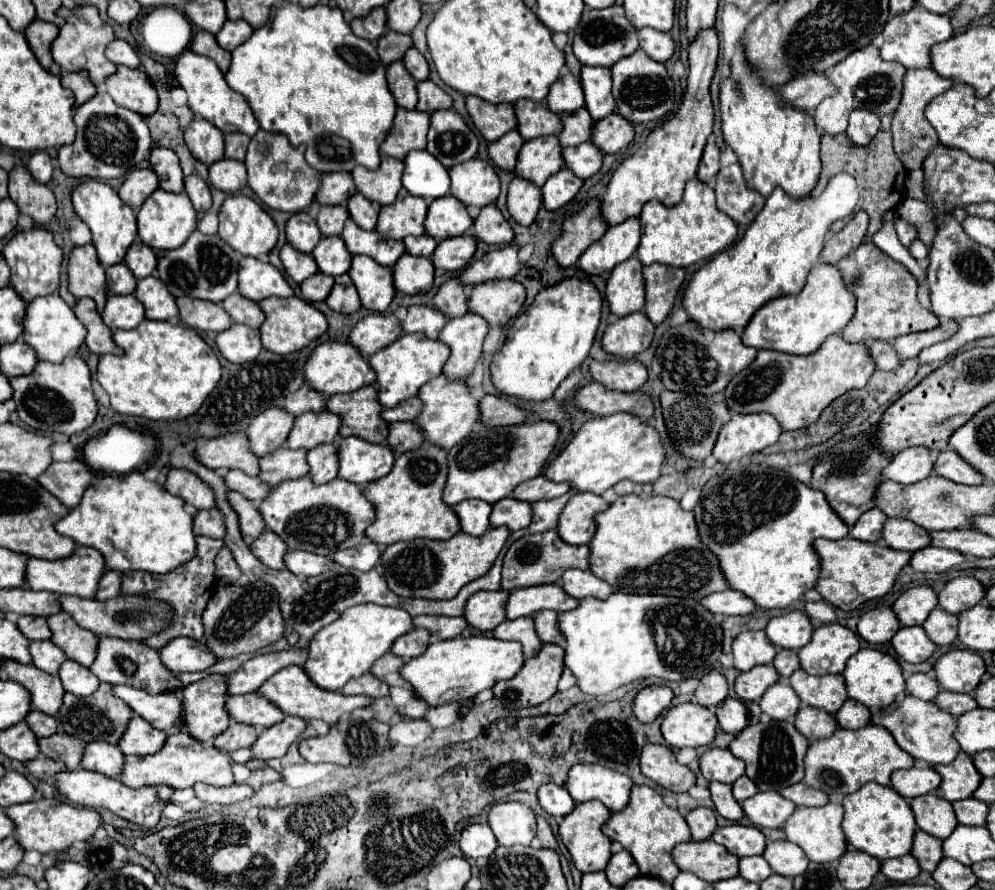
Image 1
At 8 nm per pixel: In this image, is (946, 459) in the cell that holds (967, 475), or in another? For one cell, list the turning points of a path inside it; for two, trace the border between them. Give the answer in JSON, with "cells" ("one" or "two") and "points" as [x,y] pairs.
{"cells":"one","points":[[955,464]]}

